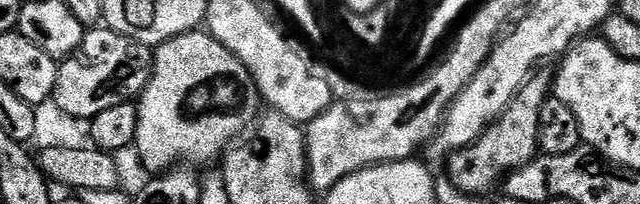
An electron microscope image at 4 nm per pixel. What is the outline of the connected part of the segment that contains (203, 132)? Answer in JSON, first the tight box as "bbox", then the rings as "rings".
{"bbox":[133,29,261,173],"rings":[[[196,29],[166,39],[154,48],[151,80],[143,88],[143,94],[138,96],[137,106],[139,120],[133,151],[139,154],[144,169],[151,171],[147,173],[162,173],[176,165],[211,163],[214,159],[216,162],[244,134],[242,131],[260,118],[261,96],[241,60],[229,53],[229,49],[225,49],[225,45],[221,45],[206,30]]]}

